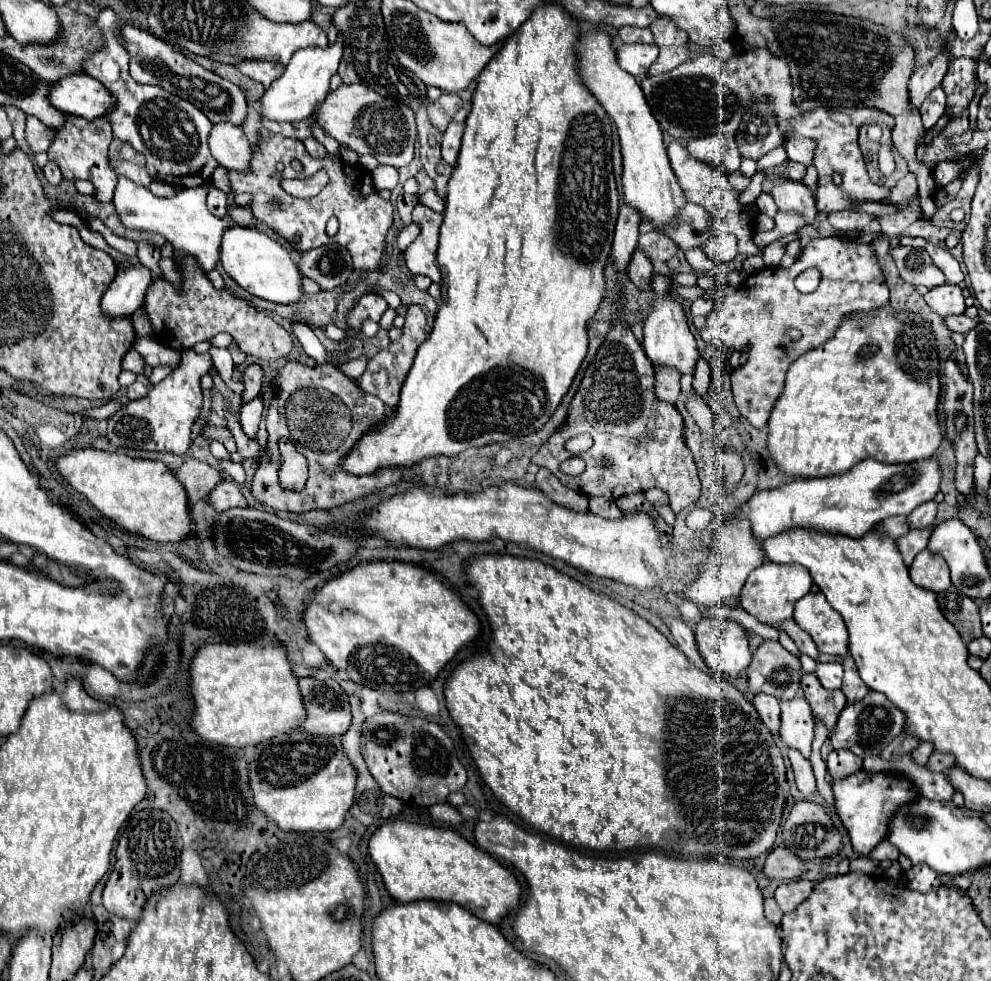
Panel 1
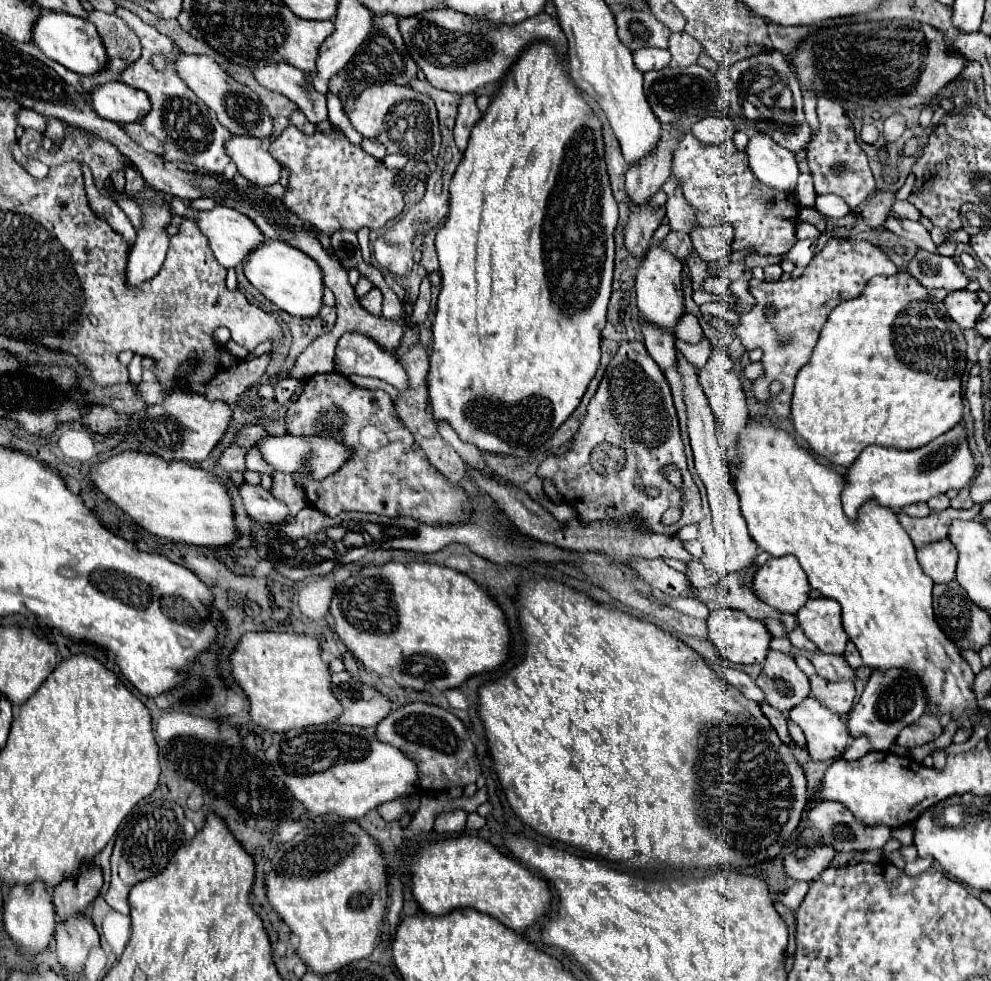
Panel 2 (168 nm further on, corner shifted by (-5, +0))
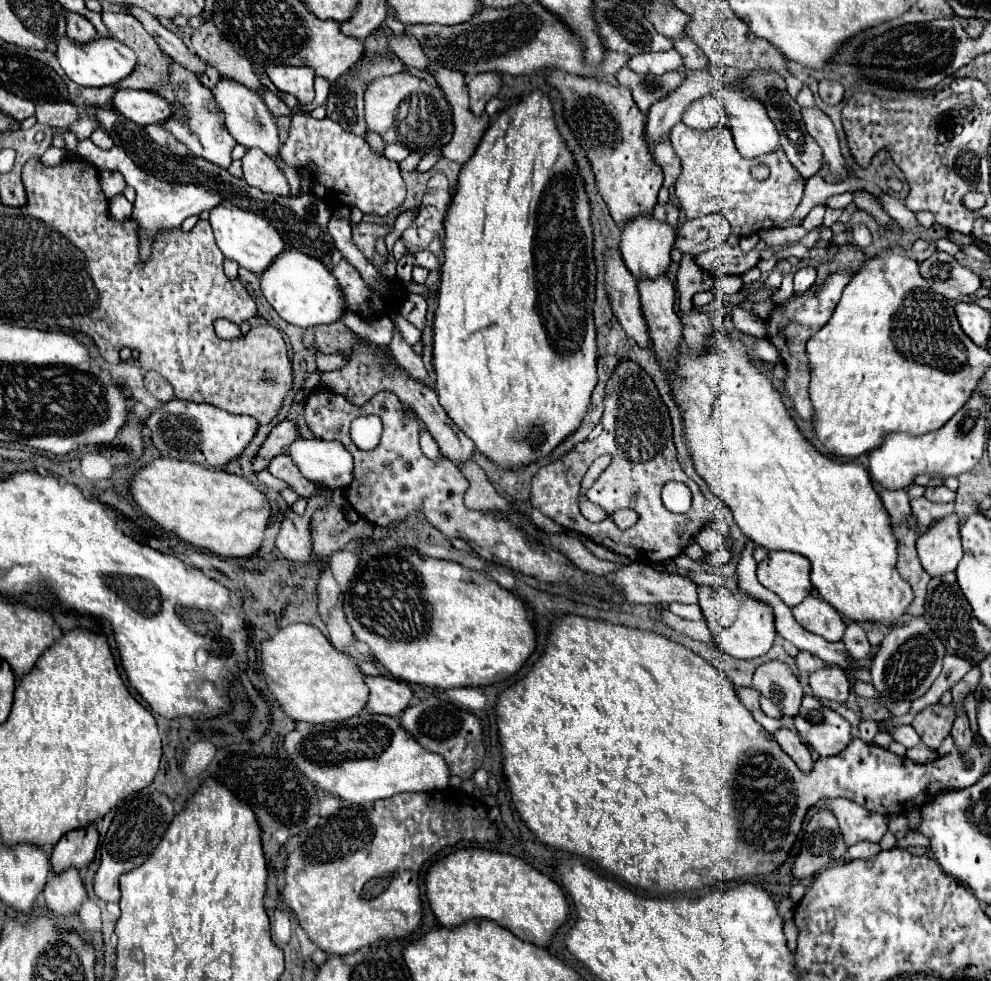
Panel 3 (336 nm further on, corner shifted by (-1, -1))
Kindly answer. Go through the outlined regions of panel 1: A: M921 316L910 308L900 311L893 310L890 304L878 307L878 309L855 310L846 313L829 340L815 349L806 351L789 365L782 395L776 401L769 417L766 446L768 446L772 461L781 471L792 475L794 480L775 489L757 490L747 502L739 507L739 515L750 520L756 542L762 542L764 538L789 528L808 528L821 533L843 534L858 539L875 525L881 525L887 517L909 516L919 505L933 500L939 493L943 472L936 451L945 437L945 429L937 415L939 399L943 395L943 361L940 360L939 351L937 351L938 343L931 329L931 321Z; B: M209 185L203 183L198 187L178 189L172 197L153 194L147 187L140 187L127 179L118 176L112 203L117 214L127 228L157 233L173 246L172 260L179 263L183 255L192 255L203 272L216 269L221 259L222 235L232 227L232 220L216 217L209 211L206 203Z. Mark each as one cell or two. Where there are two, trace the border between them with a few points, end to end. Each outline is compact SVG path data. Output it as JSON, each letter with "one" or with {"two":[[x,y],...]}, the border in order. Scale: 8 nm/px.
{"A":{"two":[[935,454],[910,462],[891,464],[867,457],[859,460],[842,474],[794,479]]},"B":"one"}

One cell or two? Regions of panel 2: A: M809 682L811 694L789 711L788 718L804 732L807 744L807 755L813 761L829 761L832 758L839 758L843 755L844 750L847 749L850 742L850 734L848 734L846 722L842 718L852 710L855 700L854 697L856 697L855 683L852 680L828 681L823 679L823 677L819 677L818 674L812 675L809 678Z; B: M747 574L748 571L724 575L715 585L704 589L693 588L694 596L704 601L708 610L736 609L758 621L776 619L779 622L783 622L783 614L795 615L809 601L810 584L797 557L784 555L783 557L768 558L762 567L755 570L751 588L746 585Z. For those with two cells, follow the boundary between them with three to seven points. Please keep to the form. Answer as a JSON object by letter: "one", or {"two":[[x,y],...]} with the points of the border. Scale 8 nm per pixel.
{"A":{"two":[[810,695],[817,698],[841,718]]},"B":{"two":[[751,588],[751,592],[758,599],[783,613]]}}

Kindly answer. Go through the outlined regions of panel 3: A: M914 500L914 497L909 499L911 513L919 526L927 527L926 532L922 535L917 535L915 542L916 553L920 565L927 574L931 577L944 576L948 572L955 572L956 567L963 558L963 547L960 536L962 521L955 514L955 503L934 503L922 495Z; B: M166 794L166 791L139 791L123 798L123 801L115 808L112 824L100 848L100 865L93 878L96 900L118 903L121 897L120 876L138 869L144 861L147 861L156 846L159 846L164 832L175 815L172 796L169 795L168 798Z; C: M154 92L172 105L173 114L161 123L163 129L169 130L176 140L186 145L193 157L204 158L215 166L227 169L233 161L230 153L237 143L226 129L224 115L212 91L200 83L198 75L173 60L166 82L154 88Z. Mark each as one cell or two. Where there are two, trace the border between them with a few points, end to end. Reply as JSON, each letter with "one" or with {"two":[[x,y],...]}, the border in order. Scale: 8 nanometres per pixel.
{"A":{"two":[[954,513],[948,513],[937,518],[927,527]]},"B":"one","C":"one"}

